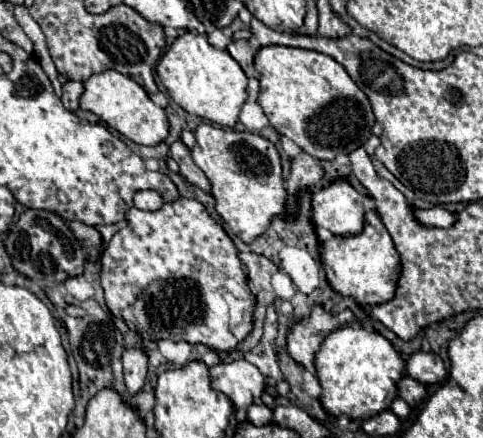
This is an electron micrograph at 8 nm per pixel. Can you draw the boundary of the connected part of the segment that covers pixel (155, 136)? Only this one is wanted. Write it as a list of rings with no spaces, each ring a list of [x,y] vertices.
[[[103,71],[103,73],[91,75],[83,85],[85,85],[85,91],[81,95],[81,109],[95,113],[105,121],[107,127],[119,131],[123,137],[139,145],[157,145],[167,137],[169,123],[167,123],[165,111],[157,107],[149,99],[145,89],[137,85],[131,77],[125,77],[117,71]]]

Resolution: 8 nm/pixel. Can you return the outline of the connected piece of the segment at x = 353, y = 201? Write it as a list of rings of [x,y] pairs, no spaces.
[[[337,179],[313,193],[313,221],[327,227],[333,235],[359,235],[365,221],[363,199],[365,197],[357,193],[349,181]]]

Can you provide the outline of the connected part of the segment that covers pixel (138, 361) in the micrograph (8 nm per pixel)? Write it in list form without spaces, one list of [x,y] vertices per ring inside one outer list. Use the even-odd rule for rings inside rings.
[[[127,349],[123,353],[123,375],[129,393],[137,397],[147,377],[147,355],[141,349]]]

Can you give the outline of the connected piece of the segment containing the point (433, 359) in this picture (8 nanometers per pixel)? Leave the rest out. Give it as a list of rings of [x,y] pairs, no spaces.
[[[415,351],[407,361],[407,375],[419,379],[419,383],[423,385],[433,385],[441,383],[447,377],[447,369],[437,353]]]

